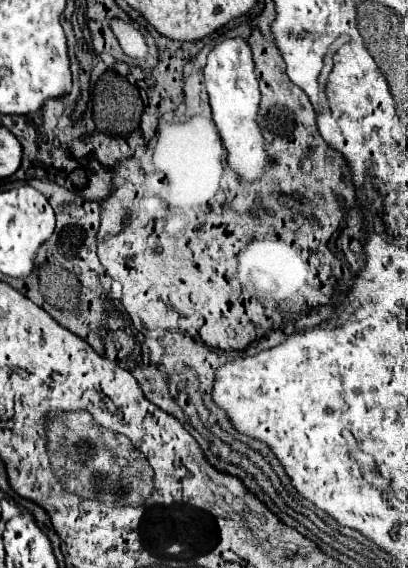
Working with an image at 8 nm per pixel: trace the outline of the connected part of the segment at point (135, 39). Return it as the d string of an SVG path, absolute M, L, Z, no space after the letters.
M112 19L110 21L110 29L116 35L122 51L132 57L132 59L146 59L148 55L148 45L142 37L142 33L138 29L134 29L130 23L122 21L122 19Z

